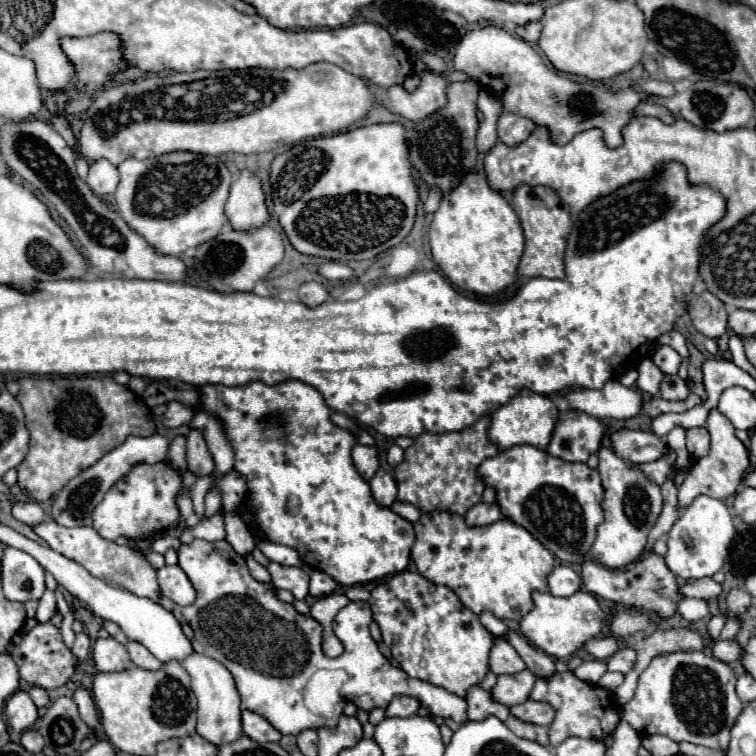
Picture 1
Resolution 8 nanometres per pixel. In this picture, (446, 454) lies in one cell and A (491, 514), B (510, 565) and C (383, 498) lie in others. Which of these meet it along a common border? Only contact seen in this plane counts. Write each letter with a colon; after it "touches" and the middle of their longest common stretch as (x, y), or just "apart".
A: touches (472, 506)
B: touches (442, 510)
C: touches (396, 484)

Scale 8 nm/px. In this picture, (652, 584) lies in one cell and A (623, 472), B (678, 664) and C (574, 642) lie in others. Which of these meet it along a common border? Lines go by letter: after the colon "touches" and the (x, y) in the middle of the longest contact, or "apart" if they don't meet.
A: touches (604, 564)
B: apart
C: touches (589, 592)

